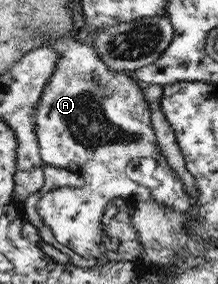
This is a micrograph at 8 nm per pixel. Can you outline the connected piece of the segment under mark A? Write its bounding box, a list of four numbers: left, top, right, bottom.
[36,36,191,258]

